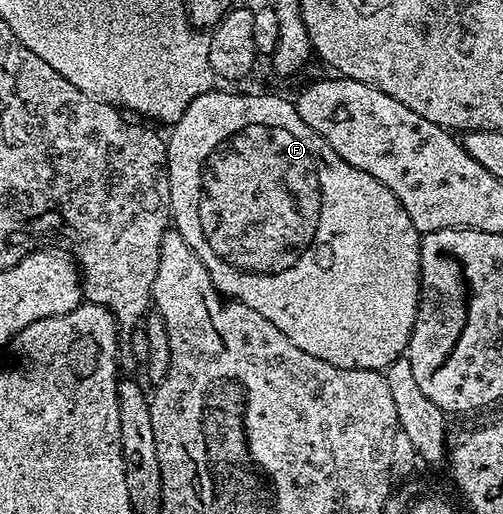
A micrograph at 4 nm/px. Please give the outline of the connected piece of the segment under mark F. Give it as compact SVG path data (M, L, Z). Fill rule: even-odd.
M213 90L194 98L182 118L171 125L170 132L172 137L169 135L166 140L172 203L170 220L190 250L198 254L221 296L239 300L241 304L250 306L250 310L258 310L258 314L262 314L266 322L274 322L274 326L278 326L278 330L282 330L298 350L306 350L306 354L314 354L314 358L322 358L322 362L330 362L330 366L379 372L407 353L420 301L422 233L414 226L410 214L406 214L402 202L398 202L398 198L394 198L378 178L370 178L366 170L350 166L350 162L343 160L322 134L310 130L310 126L302 122L302 114L298 114L295 103L280 96L247 96L244 92Z

